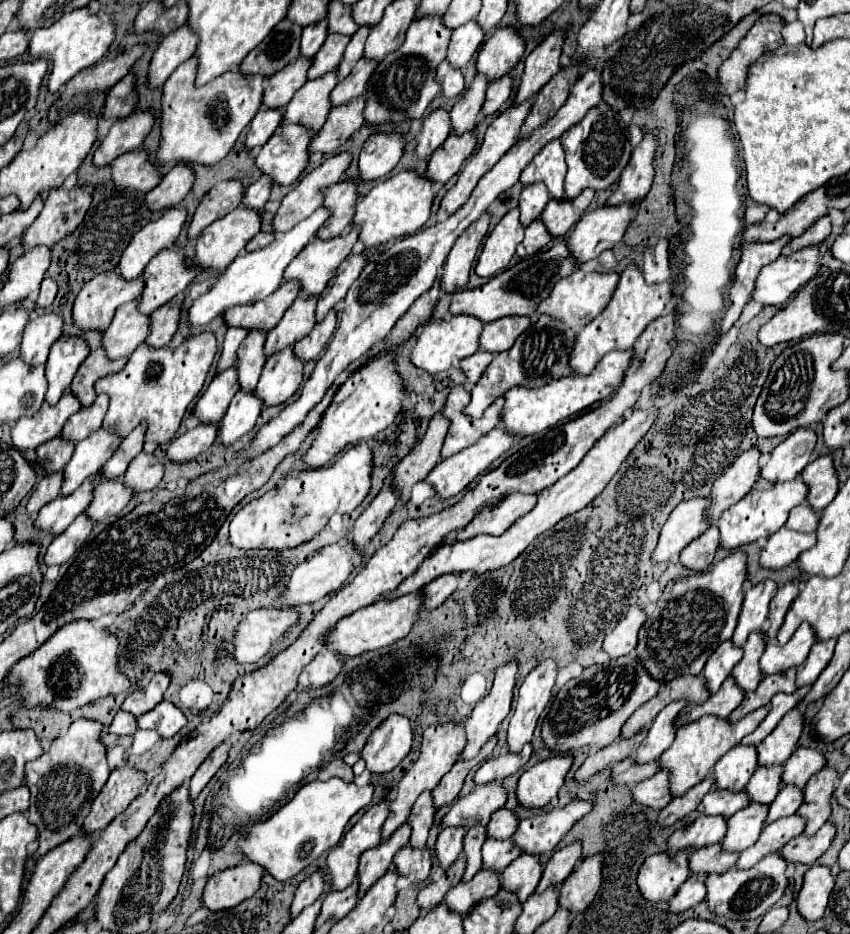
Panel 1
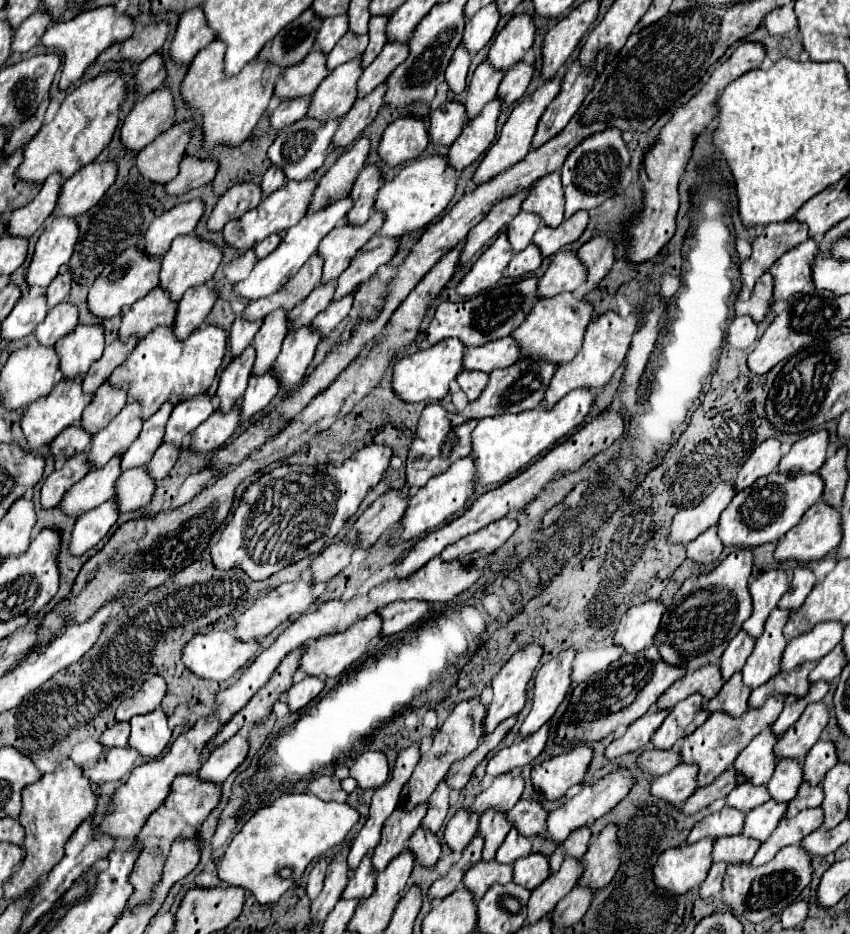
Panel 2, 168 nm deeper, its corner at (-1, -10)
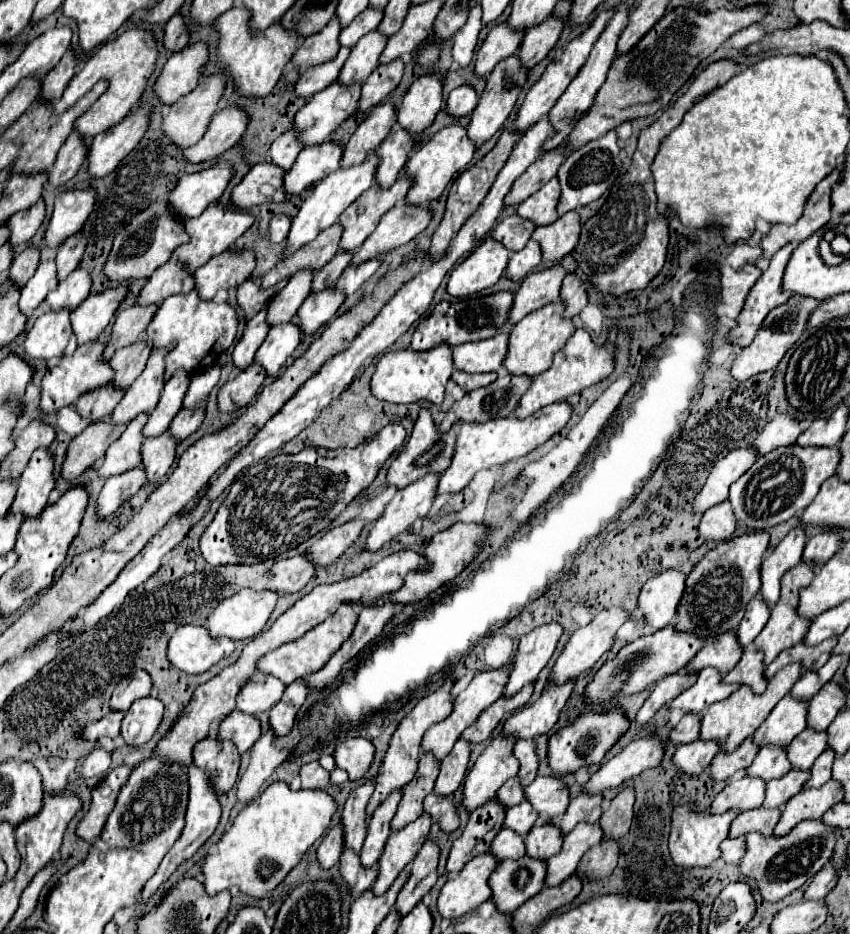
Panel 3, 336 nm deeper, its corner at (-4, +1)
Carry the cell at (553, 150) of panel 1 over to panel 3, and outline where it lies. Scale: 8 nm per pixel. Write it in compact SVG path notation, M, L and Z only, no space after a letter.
M552 177L550 183L542 185L542 189L538 189L534 195L530 195L530 199L518 205L518 215L534 221L536 225L554 223L558 219L556 211L558 199L560 199L560 183L558 177Z

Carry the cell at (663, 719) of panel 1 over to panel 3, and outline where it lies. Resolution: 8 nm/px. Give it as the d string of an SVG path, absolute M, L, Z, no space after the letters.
M706 667L698 673L698 681L686 689L684 693L680 693L672 703L670 709L682 709L684 713L694 713L694 715L702 715L704 709L708 709L712 703L726 699L728 695L732 695L740 685L722 685L720 683L720 673L712 667Z

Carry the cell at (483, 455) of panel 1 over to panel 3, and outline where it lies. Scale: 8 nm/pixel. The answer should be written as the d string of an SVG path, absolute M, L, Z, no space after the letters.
M428 473L428 477L422 477L420 481L400 489L396 497L386 505L384 515L372 525L366 539L366 549L380 551L384 543L406 531L416 519L424 519L434 505L438 481L438 473Z

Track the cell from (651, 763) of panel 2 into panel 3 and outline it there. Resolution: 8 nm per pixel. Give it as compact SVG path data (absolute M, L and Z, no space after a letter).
M684 715L678 723L678 727L674 727L670 731L670 743L672 745L684 745L684 743L692 743L698 739L700 733L700 717L698 715Z

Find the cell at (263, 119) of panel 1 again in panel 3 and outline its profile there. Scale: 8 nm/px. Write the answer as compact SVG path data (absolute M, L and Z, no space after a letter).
M340 47L336 59L332 59L332 61L328 61L328 63L324 63L324 65L310 67L310 69L302 71L298 83L294 85L296 97L302 97L302 95L304 95L304 97L308 99L308 97L320 93L322 89L326 89L332 81L336 81L336 77L338 77L338 73L340 73L340 69L342 69L348 53L350 53L348 47Z

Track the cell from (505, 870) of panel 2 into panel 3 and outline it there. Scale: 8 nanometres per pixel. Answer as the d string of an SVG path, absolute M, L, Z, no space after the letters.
M502 829L492 845L490 845L490 855L494 855L498 861L506 861L506 859L520 859L524 857L524 843L522 837L510 829Z

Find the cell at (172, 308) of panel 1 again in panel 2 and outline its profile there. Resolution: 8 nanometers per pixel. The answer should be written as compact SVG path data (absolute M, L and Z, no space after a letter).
M201 284L197 288L189 288L183 298L179 300L179 310L175 318L175 334L177 338L189 336L197 326L203 324L207 314L211 312L213 304L217 302L219 290L211 288L207 284Z

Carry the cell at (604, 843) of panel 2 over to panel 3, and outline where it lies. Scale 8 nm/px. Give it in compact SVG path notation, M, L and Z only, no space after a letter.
M622 789L610 803L610 809L602 813L598 825L608 841L622 841L628 835L632 823L632 805L634 805L634 791Z

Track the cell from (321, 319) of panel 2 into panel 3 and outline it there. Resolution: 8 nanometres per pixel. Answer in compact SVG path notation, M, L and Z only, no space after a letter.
M376 257L376 259L372 259L372 261L366 261L364 265L346 267L344 273L340 275L340 279L338 279L338 283L336 283L334 289L340 289L340 291L346 293L346 295L358 291L358 289L372 277L372 273L380 267L380 263L382 263L382 257Z

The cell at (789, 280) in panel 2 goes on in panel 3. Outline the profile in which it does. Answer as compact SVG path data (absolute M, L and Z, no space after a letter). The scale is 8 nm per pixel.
M788 243L784 245L772 259L770 259L770 267L762 273L762 277L756 281L756 285L752 287L752 291L748 293L746 305L738 317L738 327L730 331L728 341L736 347L746 347L752 343L752 339L756 337L762 321L766 319L766 315L786 303L790 299L792 293L784 293L784 289L780 289L780 281L784 279L784 265L788 265L788 257L792 255L792 249L796 247L796 243Z

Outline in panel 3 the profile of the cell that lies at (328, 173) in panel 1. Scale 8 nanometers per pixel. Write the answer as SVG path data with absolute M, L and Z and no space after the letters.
M380 103L376 105L368 117L358 125L354 135L344 147L344 155L340 165L344 169L356 167L370 157L370 153L376 151L376 147L384 141L390 127L396 123L396 109L392 103Z

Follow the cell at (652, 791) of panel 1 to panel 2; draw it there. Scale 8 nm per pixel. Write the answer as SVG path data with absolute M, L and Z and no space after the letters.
M681 762L677 768L673 768L669 774L659 776L653 786L651 792L655 798L663 798L665 802L671 804L681 804L685 802L697 788L697 764L685 764Z

